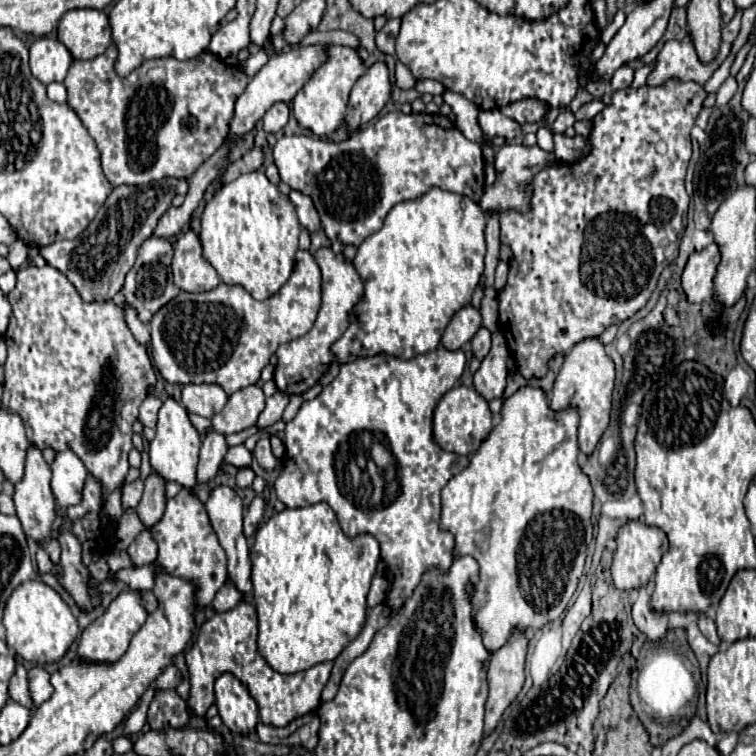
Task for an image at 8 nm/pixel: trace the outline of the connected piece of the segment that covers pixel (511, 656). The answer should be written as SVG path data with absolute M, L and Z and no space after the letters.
M512 631L510 641L492 653L488 667L490 695L486 701L484 735L496 731L506 707L516 699L524 685L524 661L528 639L520 631Z

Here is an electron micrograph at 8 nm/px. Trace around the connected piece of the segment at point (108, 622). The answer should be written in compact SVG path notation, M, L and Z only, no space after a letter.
M124 591L120 593L110 607L106 609L104 615L100 615L92 625L88 625L82 631L78 649L76 649L76 659L78 661L88 661L88 663L114 663L122 653L126 653L134 633L144 625L148 613L140 605L140 591Z

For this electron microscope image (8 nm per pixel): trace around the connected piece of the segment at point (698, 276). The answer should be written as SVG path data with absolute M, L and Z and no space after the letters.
M710 243L702 251L694 251L682 273L682 287L688 301L702 303L714 295L714 277L720 261L716 243Z

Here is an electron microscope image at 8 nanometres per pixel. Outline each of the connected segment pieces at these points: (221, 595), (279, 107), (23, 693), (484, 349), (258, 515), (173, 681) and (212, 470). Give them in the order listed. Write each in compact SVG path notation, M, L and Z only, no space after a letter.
M226 581L226 583L220 587L220 591L216 593L216 597L214 597L214 601L212 601L212 607L214 607L216 613L224 613L224 611L234 609L234 605L238 605L240 599L242 599L240 591L238 591L230 581Z
M274 103L264 119L262 119L262 125L264 125L264 131L266 133L278 133L284 129L284 125L288 123L288 115L290 115L290 109L286 103Z
M22 663L16 665L16 671L14 671L14 677L10 679L10 685L8 685L8 695L12 701L24 705L24 707L32 707L32 699L30 699L30 693L28 693L28 681L26 681L26 669Z
M480 329L474 339L472 339L472 353L482 361L490 351L490 331L488 329Z
M256 495L243 519L243 532L248 538L254 535L258 524L262 521L265 513L266 502L262 497Z
M168 665L160 675L158 675L158 679L154 681L156 683L156 687L158 689L170 689L170 687L176 687L178 683L180 683L180 673L178 673L178 669L174 667L174 665Z
M208 431L204 441L202 441L202 449L200 449L200 461L198 461L198 471L196 471L196 479L198 485L206 485L210 483L222 465L222 459L226 455L226 441L224 435L218 435L216 431Z

